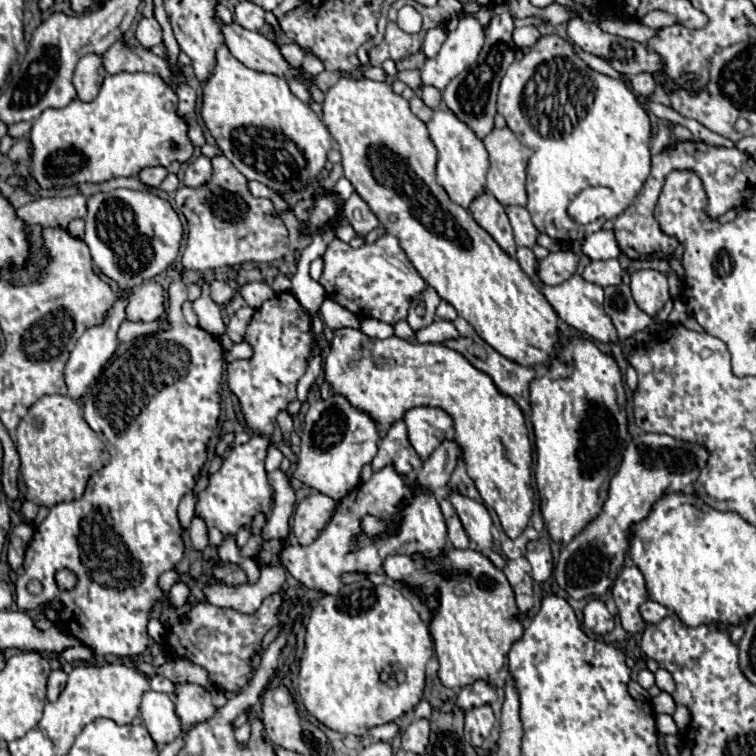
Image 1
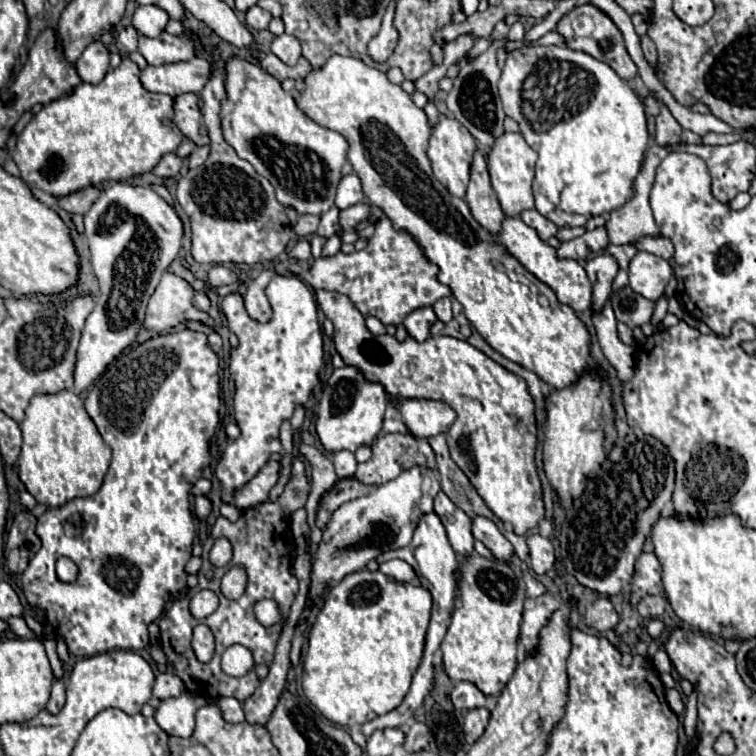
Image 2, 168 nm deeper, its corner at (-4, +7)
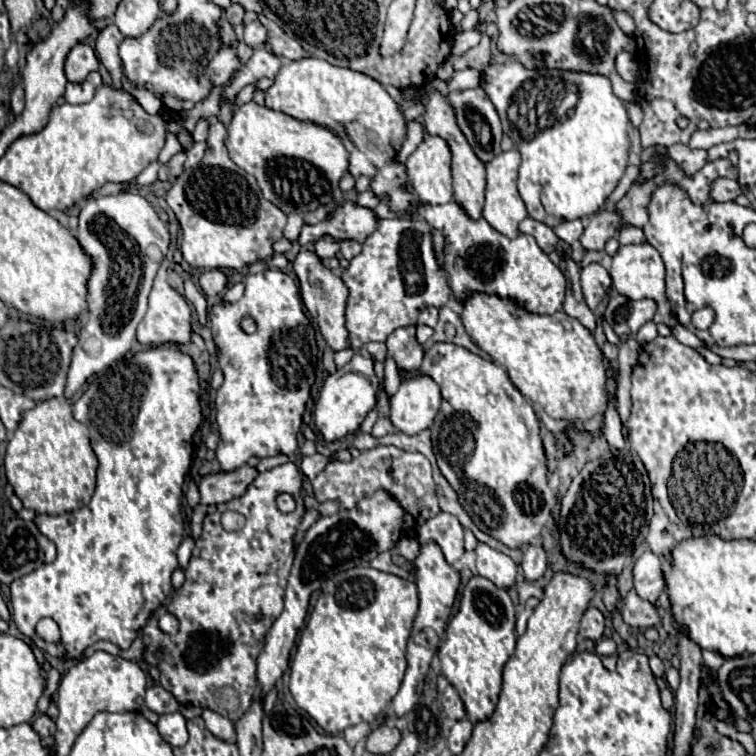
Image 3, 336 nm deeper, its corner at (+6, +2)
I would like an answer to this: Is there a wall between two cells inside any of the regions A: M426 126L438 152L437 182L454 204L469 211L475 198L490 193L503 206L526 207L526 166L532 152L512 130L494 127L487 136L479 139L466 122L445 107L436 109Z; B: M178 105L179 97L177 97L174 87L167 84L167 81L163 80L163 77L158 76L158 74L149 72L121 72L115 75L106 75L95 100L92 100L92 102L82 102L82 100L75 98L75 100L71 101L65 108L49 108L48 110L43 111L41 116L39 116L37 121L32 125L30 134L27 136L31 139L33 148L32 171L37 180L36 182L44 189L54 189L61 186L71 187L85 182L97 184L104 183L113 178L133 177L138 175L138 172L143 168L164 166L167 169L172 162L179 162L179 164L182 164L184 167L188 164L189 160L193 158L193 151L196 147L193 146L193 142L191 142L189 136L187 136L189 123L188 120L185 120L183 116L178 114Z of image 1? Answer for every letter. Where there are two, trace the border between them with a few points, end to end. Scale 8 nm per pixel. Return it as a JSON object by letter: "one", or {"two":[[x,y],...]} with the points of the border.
{"A":{"two":[[482,139],[482,144],[487,152],[488,167],[485,175],[485,187],[488,192]]},"B":"one"}

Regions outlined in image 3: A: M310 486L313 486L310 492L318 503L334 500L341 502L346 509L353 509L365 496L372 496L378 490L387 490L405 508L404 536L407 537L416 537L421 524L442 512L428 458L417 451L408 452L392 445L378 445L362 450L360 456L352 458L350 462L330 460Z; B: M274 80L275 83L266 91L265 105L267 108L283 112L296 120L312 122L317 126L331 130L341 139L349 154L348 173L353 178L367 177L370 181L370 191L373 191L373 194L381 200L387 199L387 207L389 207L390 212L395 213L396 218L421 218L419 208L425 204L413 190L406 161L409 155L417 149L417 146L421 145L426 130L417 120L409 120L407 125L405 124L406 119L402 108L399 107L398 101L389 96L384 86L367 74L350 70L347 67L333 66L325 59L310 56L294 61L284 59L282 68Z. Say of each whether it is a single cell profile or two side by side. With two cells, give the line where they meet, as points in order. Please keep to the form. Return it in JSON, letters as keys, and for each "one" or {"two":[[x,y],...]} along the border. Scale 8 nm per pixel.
{"A":"one","B":{"two":[[406,125],[405,140],[396,153],[396,157],[405,163]]}}

